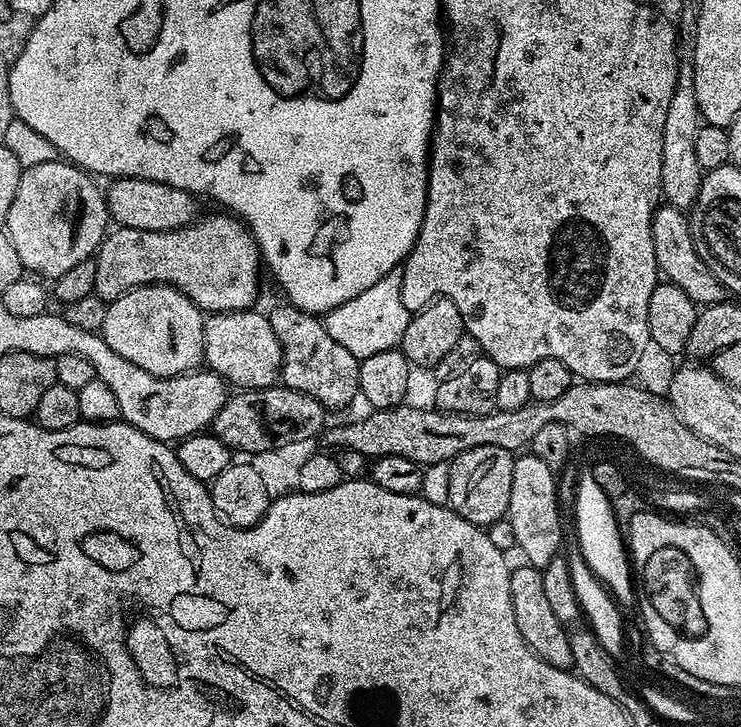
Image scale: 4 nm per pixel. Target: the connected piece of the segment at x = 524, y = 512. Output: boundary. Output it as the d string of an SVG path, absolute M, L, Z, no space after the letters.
M520 454L514 459L514 479L510 481L510 506L507 520L514 526L518 552L532 567L543 569L561 551L560 509L557 473L542 458Z

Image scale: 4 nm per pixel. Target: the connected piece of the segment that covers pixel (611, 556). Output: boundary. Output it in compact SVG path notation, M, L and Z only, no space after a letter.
M584 470L580 481L574 484L574 511L576 513L576 533L584 560L592 568L592 573L603 583L612 580L607 588L609 592L620 592L621 605L627 606L634 600L634 576L630 571L630 556L620 556L626 547L626 540L616 540L616 524L612 524L618 515L617 509L602 494L602 486L594 482L591 471Z

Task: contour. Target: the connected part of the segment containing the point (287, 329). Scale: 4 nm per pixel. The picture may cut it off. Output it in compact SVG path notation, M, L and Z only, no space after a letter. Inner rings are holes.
M281 302L273 312L267 313L270 326L274 326L274 334L278 334L278 342L282 350L282 362L280 363L280 380L283 387L293 388L302 394L310 394L326 410L332 408L344 408L352 399L360 396L360 361L354 354L339 342L334 342L327 333L325 321L319 315L311 312L303 312L301 308L287 302Z

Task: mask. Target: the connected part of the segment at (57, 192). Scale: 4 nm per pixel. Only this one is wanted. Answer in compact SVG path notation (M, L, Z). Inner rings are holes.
M60 158L24 170L18 182L18 194L10 206L10 214L3 227L10 242L14 242L14 250L18 250L18 258L25 270L40 278L55 278L78 266L78 262L91 260L99 253L100 244L110 231L110 217L105 193L95 182L83 168Z

